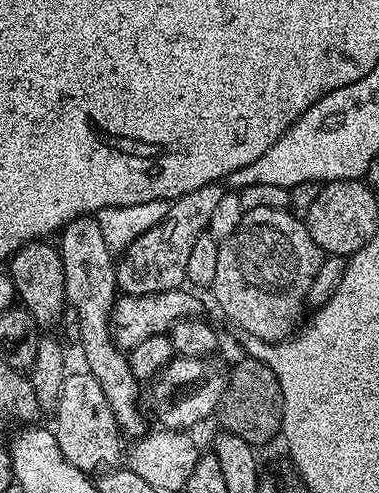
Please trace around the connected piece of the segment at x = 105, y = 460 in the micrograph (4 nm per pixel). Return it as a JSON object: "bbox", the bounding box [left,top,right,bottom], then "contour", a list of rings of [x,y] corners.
{"bbox":[54,370,122,473],"contour":[[[73,370],[66,375],[54,418],[58,449],[62,449],[62,457],[66,457],[70,465],[85,473],[99,473],[115,468],[119,459],[121,462],[122,432],[110,409],[110,403],[106,401],[106,393],[102,393],[102,385],[98,385],[96,378],[88,374],[87,370]]]}

